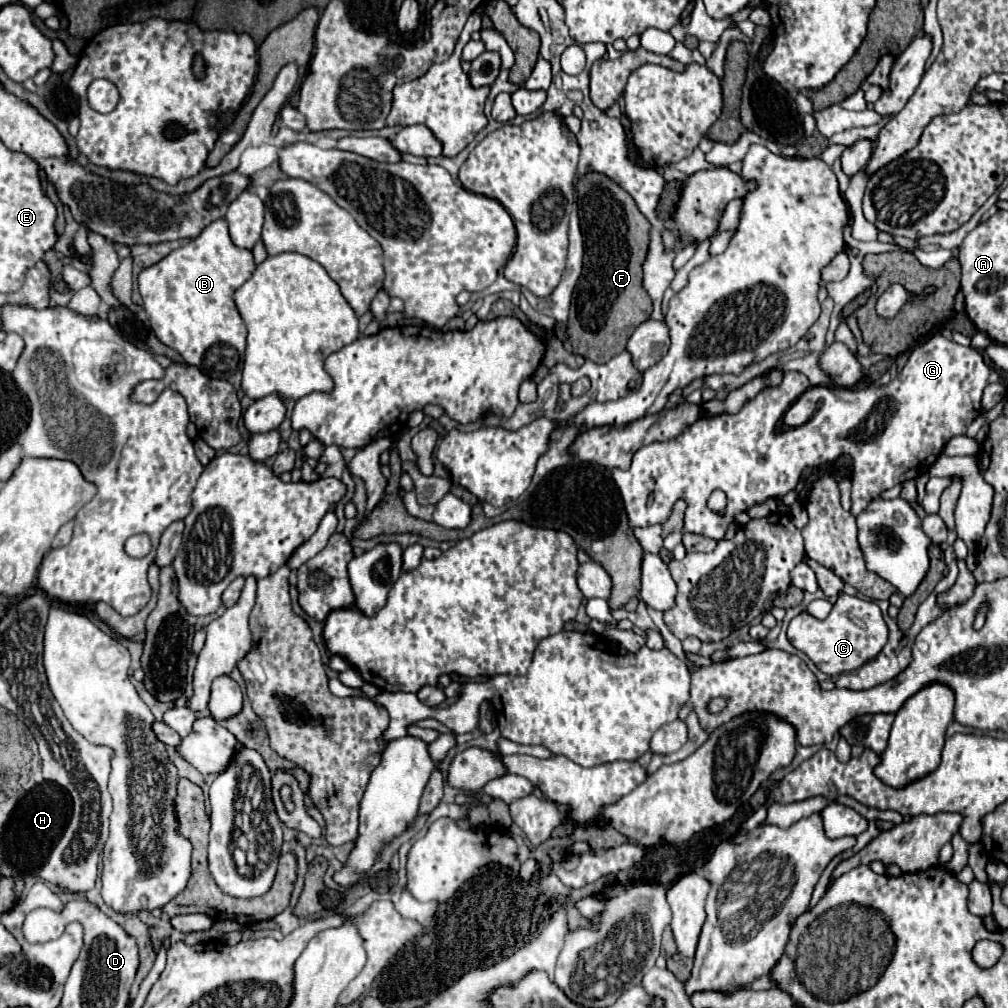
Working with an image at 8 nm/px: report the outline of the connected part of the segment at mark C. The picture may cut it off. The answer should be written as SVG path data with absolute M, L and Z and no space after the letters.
M839 594L839 600L825 620L811 616L807 610L795 616L789 624L787 638L795 648L805 652L821 672L839 676L863 666L867 660L881 652L887 642L887 626L879 606L873 600Z

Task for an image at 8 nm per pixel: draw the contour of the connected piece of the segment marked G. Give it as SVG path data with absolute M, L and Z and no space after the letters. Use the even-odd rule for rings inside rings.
M935 334L909 354L907 364L891 382L883 386L871 384L863 388L833 388L833 396L827 396L821 402L819 410L807 420L807 424L789 428L783 424L785 412L807 388L811 388L805 374L789 370L783 372L781 384L763 388L753 400L747 400L747 404L737 414L703 414L679 436L639 448L631 460L629 470L613 470L613 480L623 498L623 506L631 528L663 524L671 516L673 502L683 498L687 502L685 532L701 534L713 540L723 540L735 514L745 512L753 504L765 502L767 498L783 498L797 486L803 468L821 466L847 454L853 460L851 514L857 516L881 492L905 480L913 480L915 476L925 472L929 458L933 464L939 458L941 448L947 440L965 434L969 424L981 412L981 408L977 410L975 404L981 406L981 392L991 382L999 382L999 374L993 366L989 366L983 360L981 352L947 340L941 334ZM713 490L723 490L727 494L725 516L719 516L707 508L707 498Z

